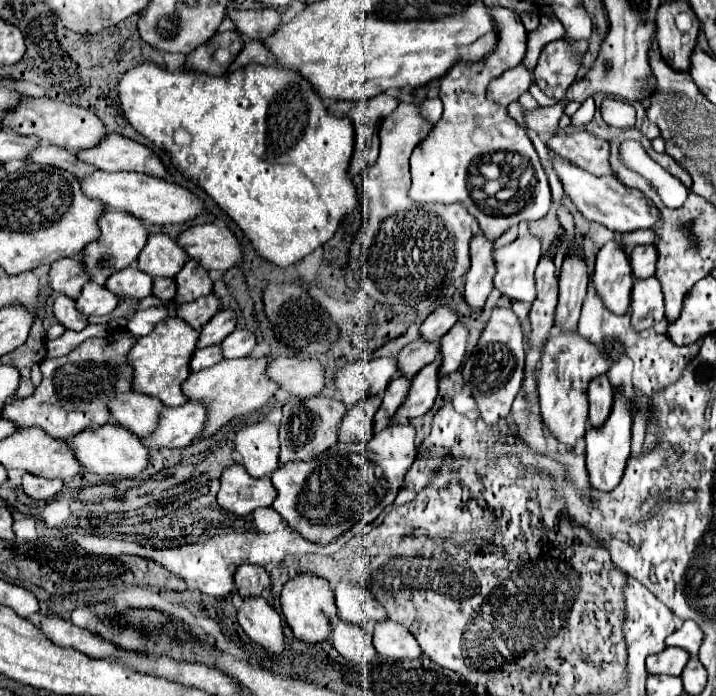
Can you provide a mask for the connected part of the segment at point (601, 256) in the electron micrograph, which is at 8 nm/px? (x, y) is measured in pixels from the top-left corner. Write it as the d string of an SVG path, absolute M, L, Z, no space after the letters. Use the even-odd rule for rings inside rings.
M618 236L598 252L592 284L610 312L618 316L628 312L634 276L630 270L628 254L624 252Z

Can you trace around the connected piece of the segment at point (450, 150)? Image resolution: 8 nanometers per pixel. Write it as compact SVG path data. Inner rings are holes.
M490 6L488 8L490 18L498 30L498 40L496 40L496 48L492 54L488 54L482 60L458 60L442 78L440 78L440 98L444 102L444 114L442 118L434 124L434 128L430 130L430 134L414 148L412 158L410 158L410 170L412 170L412 188L410 188L410 198L416 202L442 202L442 204L452 204L458 202L462 204L480 224L482 234L488 240L496 240L498 236L502 236L510 226L520 224L522 220L538 220L542 218L548 208L550 208L550 188L548 188L548 178L546 172L542 168L542 164L530 142L530 138L526 136L524 128L518 126L502 108L496 108L496 104L492 104L486 98L486 88L488 84L496 78L502 76L508 68L514 68L516 64L522 62L524 52L526 52L526 28L518 16L516 10L504 8L504 6ZM484 152L520 152L520 156L528 156L524 160L520 160L520 172L528 172L532 170L532 176L536 178L534 187L534 198L530 200L530 204L526 204L520 210L520 216L506 216L502 214L502 210L496 208L482 208L474 202L472 198L472 190L464 188L464 176L468 176L470 180L470 168L468 164L472 162L472 156L484 156Z

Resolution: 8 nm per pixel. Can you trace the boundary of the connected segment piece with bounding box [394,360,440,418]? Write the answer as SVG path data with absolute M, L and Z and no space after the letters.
M434 360L432 364L424 366L416 374L408 396L402 402L402 406L398 408L398 412L394 414L394 418L416 418L416 416L426 414L432 408L432 404L438 396L438 380L440 380L438 366L440 366L440 362Z

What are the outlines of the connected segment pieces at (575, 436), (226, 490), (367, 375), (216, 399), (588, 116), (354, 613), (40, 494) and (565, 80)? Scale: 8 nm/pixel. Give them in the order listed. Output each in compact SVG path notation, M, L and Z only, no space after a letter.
M554 330L544 346L544 356L540 358L538 394L540 394L540 414L548 432L566 448L574 448L576 442L586 434L588 420L588 384L596 376L606 374L610 368L608 360L598 352L594 344L584 340L580 334Z
M240 464L224 468L220 482L220 508L238 516L246 516L260 506L272 506L276 500L276 490L270 478L252 478Z
M376 358L368 362L354 362L340 368L334 376L334 386L346 410L368 396L384 392L384 386L396 374L396 358Z
M238 358L238 360L222 360L212 368L200 370L196 374L190 374L188 380L182 384L182 392L190 402L200 402L204 404L208 418L204 424L204 430L200 436L194 440L210 438L216 434L230 418L236 418L240 414L248 414L252 410L262 408L278 390L268 376L264 376L264 364L268 364L268 358Z
M586 100L578 108L578 112L572 116L570 124L572 126L584 126L584 124L588 124L592 120L592 116L594 116L594 100Z
M340 582L336 590L338 616L344 622L364 628L368 634L374 626L386 620L386 610L364 590L364 586L354 586L352 582Z
M22 476L22 490L34 500L50 500L62 490L62 480L44 480L40 476Z
M564 39L548 42L542 48L540 62L534 70L536 84L552 98L562 100L568 86L576 80L581 67L581 55L588 50L588 40L566 42Z

